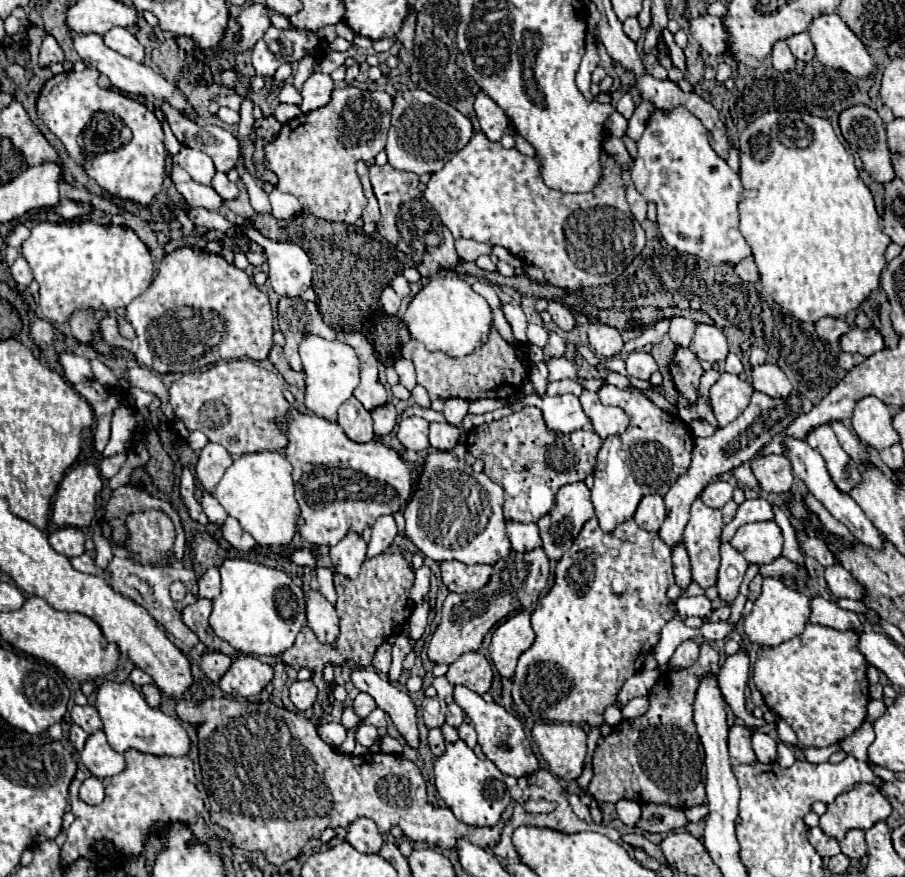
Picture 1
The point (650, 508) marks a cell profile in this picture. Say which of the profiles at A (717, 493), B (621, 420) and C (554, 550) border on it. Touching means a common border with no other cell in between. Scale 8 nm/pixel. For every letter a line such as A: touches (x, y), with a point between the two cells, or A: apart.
A: apart
B: apart
C: apart

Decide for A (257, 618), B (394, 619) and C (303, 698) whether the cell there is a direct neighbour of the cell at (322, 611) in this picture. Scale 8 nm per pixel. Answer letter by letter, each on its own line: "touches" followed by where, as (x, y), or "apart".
A: touches (305, 610)
B: touches (337, 633)
C: apart

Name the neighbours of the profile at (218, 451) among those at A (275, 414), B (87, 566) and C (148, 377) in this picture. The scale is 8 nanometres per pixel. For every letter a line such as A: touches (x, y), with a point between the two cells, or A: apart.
A: touches (223, 446)
B: apart
C: apart

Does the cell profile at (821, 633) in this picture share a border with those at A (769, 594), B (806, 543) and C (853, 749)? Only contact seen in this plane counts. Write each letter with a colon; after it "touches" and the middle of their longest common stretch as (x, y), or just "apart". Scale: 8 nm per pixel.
A: touches (786, 640)
B: apart
C: touches (852, 732)

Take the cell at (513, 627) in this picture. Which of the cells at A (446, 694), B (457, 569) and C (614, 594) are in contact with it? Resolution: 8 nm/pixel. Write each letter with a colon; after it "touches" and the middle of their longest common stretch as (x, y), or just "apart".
A: apart
B: apart
C: touches (529, 647)

